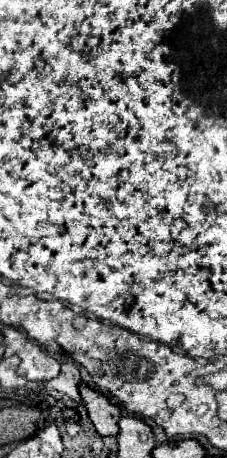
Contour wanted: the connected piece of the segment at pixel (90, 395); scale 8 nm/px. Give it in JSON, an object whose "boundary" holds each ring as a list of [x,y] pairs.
{"boundary":[[[84,383],[80,385],[80,395],[84,399],[84,405],[88,409],[88,415],[98,431],[98,435],[102,437],[116,437],[120,433],[120,427],[118,427],[118,421],[122,417],[120,413],[120,407],[110,403],[110,399],[90,387],[86,387]]]}

